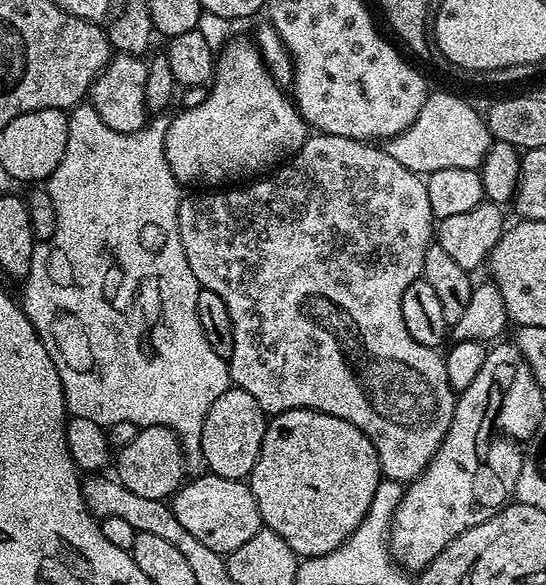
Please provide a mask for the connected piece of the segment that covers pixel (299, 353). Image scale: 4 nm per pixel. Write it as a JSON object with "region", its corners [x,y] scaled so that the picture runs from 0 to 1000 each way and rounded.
{"region":[[[571,227],[566,229],[562,241],[549,250],[548,258],[540,265],[533,267],[511,289],[500,291],[489,303],[471,304],[452,316],[425,316],[416,323],[374,323],[359,332],[366,333],[339,332],[332,338],[330,356],[326,357],[326,405],[333,405],[333,426],[341,432],[341,446],[355,467],[355,474],[366,482],[368,492],[375,497],[399,501],[399,508],[407,508],[407,515],[414,515],[414,528],[421,528],[421,549],[429,562],[429,603],[421,615],[423,653],[430,660],[443,663],[451,672],[458,672],[458,679],[465,679],[465,685],[473,685],[473,692],[482,699],[485,711],[491,713],[513,709],[531,699],[559,696],[570,703],[595,703],[612,713],[626,713],[634,720],[641,720],[641,726],[663,733],[663,740],[670,740],[670,747],[678,747],[678,754],[692,774],[692,788],[696,790],[701,817],[725,819],[742,829],[753,826],[756,819],[764,819],[784,800],[784,791],[802,774],[802,768],[810,761],[828,725],[839,680],[837,670],[828,663],[821,650],[821,627],[813,621],[813,607],[797,593],[766,590],[766,583],[758,583],[758,576],[751,576],[751,569],[744,562],[744,549],[736,549],[736,508],[740,506],[742,485],[738,482],[718,484],[718,463],[775,465],[780,426],[795,412],[795,376],[791,373],[791,359],[788,357],[788,337],[780,337],[778,308],[751,289],[744,289],[744,282],[734,282],[731,275],[722,275],[722,268],[714,268],[714,262],[707,262],[701,250],[683,248],[679,243],[663,238]]]}

